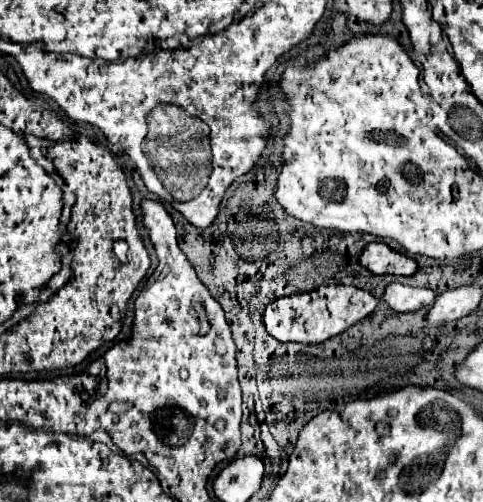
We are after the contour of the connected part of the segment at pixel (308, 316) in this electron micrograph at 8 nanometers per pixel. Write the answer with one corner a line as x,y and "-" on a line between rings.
327,285
309,293
297,293
275,299
267,305
263,321
267,333
281,343
319,344
365,319
377,307
377,303
379,299
375,299
363,289
347,285

